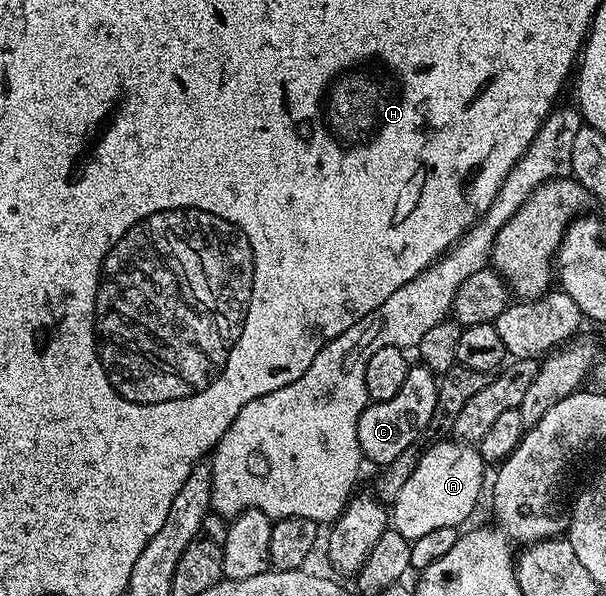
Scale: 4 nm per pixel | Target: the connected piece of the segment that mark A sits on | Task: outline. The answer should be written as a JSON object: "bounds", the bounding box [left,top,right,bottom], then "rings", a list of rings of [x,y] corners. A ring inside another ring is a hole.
{"bounds":[391,438,487,540],"rings":[[[449,438],[443,439],[433,446],[427,446],[423,456],[418,460],[417,468],[405,482],[404,489],[397,496],[391,505],[391,524],[394,531],[399,532],[407,540],[416,540],[424,534],[429,534],[438,527],[456,528],[474,512],[483,488],[483,476],[487,471],[486,465],[480,457],[478,449],[463,441],[456,441]]]}

